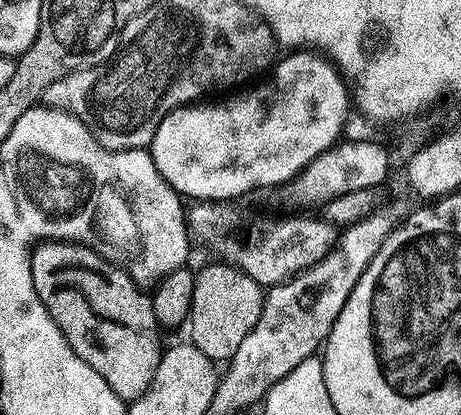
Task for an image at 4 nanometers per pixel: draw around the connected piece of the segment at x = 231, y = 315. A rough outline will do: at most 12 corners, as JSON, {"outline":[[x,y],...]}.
{"outline":[[220,260],[195,271],[191,345],[224,364],[266,290]]}

